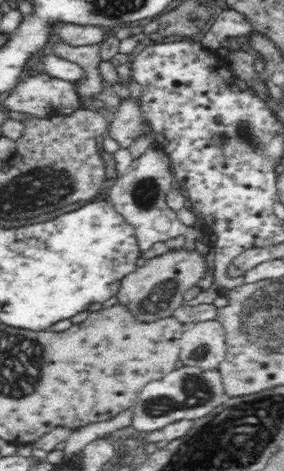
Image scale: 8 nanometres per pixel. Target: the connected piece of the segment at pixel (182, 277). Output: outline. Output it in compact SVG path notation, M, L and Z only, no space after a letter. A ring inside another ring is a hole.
M169 251L160 257L154 257L132 273L120 280L116 292L116 304L131 312L137 323L154 323L172 316L172 312L184 302L183 295L206 275L206 259L200 253Z

